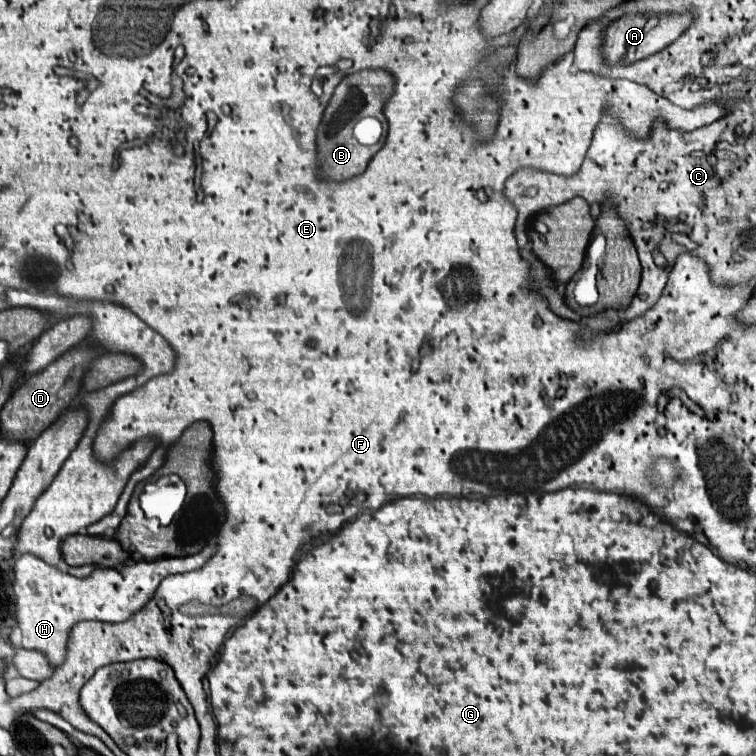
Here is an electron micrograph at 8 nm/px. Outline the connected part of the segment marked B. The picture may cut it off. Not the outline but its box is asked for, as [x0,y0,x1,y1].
[318,70,392,180]

